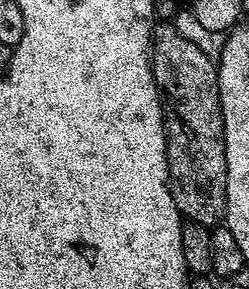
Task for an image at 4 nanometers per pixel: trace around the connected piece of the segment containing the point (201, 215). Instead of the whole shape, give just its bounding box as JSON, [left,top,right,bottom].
[151,22,227,225]

